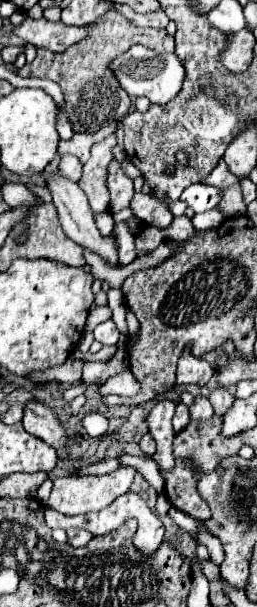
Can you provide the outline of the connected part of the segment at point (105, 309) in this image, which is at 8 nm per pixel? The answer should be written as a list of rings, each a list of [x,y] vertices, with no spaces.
[[[107,305],[91,309],[88,318],[86,320],[84,332],[91,331],[93,333],[94,328],[98,324],[111,318],[112,318],[112,311]]]

